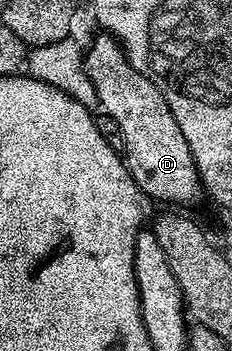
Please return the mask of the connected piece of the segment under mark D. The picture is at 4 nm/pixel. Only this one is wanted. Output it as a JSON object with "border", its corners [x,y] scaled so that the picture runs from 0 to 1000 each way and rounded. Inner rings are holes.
{"border":[[[466,94],[418,97],[427,100],[405,105],[401,125],[362,148],[366,194],[409,242],[431,313],[496,333],[513,379],[530,379],[539,476],[565,493],[591,536],[608,541],[612,558],[642,564],[647,556],[659,567],[703,567],[720,578],[832,578],[849,564],[871,564],[866,507],[806,413],[806,390],[789,390],[789,368],[772,368],[772,345],[754,345],[703,265],[685,265],[642,217],[547,165],[491,103]]]}

